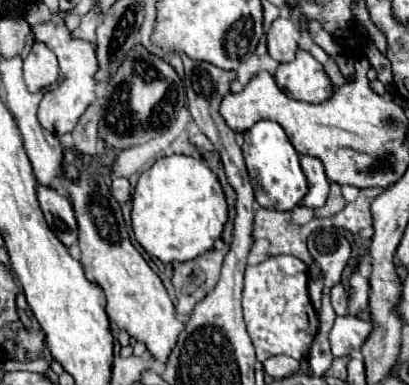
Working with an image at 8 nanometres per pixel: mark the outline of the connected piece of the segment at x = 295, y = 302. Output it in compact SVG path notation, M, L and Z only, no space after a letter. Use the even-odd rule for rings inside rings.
M271 256L257 266L247 266L243 288L243 320L257 350L257 360L263 362L271 356L291 356L303 360L309 354L311 342L317 334L319 318L309 300L309 270L307 264L295 256ZM311 306L311 324L307 310Z

